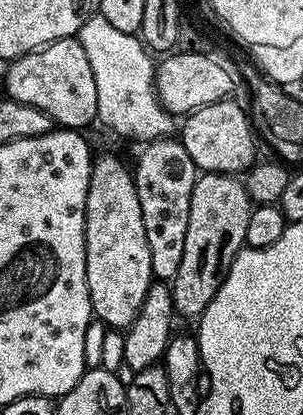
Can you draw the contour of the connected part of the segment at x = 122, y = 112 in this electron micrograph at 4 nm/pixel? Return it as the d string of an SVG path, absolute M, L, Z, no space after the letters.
M91 16L76 35L79 44L92 64L92 76L96 76L97 121L103 122L114 134L131 138L137 144L155 142L157 138L173 135L176 122L167 114L158 93L154 91L156 62L141 37L121 34L100 16Z

